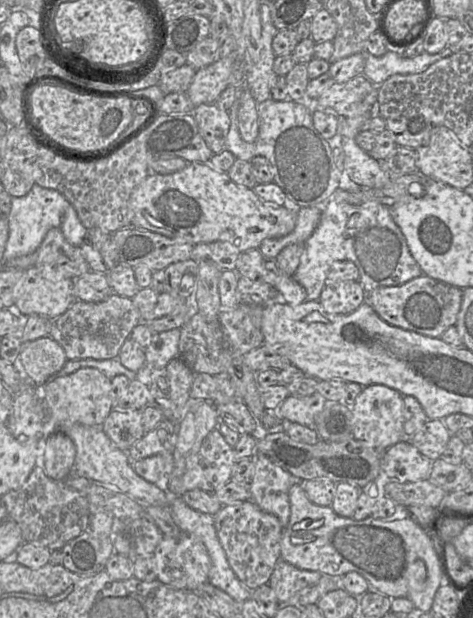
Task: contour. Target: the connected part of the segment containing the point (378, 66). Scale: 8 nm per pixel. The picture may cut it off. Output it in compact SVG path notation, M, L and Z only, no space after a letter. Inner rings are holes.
M449 47L436 54L423 53L414 57L404 57L396 52L388 51L383 56L365 56L363 75L373 84L379 86L395 74L415 74L424 72L438 60L450 56Z

